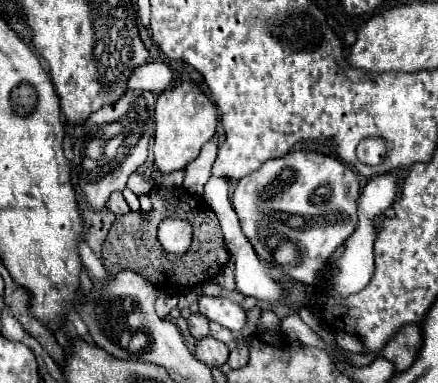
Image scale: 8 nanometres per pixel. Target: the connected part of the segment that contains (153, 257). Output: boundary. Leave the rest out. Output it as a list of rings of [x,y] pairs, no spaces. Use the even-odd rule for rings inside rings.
[[[153,187],[151,189],[151,203],[153,203],[153,211],[149,215],[149,219],[141,219],[139,213],[129,211],[127,215],[115,217],[107,241],[103,243],[103,265],[109,273],[119,273],[121,269],[131,269],[137,271],[139,275],[143,275],[145,279],[149,279],[151,283],[155,283],[159,289],[167,291],[167,293],[185,293],[193,287],[203,285],[205,281],[215,279],[227,259],[229,253],[225,249],[225,245],[217,245],[223,243],[223,235],[221,235],[221,227],[217,223],[217,217],[213,215],[213,211],[209,209],[209,205],[203,201],[201,203],[193,203],[193,199],[181,189],[181,187],[173,187],[173,189],[165,189],[165,187]],[[165,217],[179,217],[179,219],[187,219],[191,221],[193,229],[193,247],[177,259],[169,259],[169,255],[157,247],[157,225],[165,219]]]

